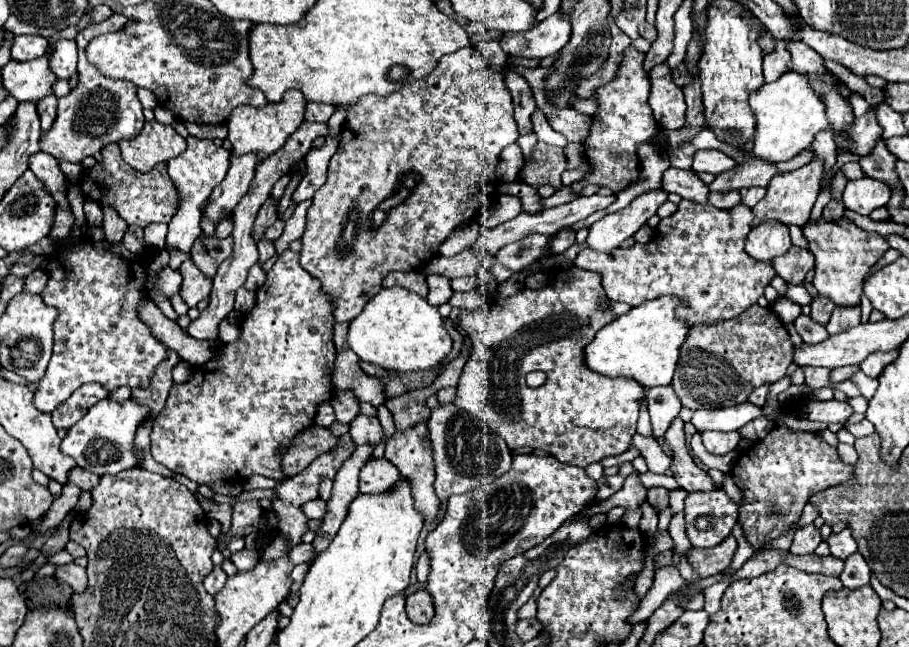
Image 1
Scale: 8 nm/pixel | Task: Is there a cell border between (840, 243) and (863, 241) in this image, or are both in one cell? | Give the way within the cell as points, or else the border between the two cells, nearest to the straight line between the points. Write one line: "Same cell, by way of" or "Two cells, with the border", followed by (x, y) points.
Same cell, by way of (852, 244)

